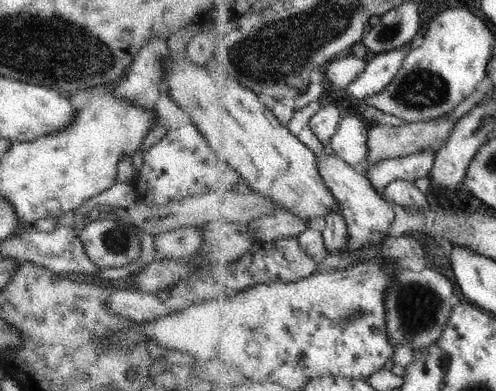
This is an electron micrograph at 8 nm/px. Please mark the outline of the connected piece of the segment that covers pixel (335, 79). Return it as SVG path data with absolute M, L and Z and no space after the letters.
M350 53L334 59L325 69L327 92L348 90L352 82L356 82L364 74L369 63L370 58L362 60L360 56Z

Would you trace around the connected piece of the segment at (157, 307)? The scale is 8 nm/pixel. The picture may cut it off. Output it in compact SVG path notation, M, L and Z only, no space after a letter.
M116 290L108 296L108 310L134 322L152 322L170 314L163 304L163 295L140 290Z

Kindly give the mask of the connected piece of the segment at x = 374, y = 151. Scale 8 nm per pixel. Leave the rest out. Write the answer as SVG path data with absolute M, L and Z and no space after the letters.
M434 120L421 121L416 123L405 124L402 126L392 126L391 124L372 125L369 132L369 148L370 156L368 156L368 165L374 166L374 162L382 162L382 160L391 160L392 158L410 157L424 150L436 150L440 152L444 146L448 146L452 132L456 130L456 126L460 124L460 120L453 122L452 120Z

